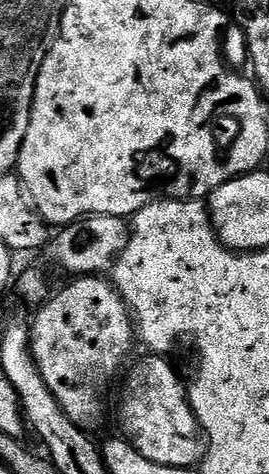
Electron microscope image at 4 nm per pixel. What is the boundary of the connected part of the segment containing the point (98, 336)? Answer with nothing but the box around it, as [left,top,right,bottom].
[30,275,136,431]

